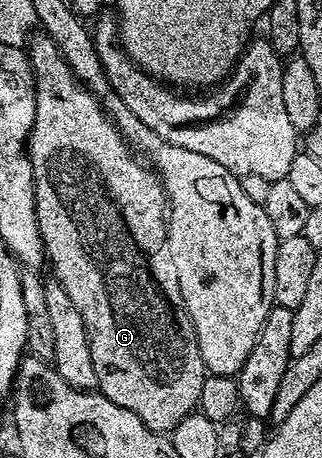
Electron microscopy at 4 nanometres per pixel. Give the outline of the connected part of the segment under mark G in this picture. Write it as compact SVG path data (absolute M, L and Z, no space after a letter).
M43 32L31 35L26 46L28 62L32 65L32 76L36 80L36 107L34 108L34 124L28 137L28 156L32 159L32 175L34 176L34 200L36 201L36 215L38 216L38 232L42 236L42 244L50 270L54 273L55 281L70 296L74 308L78 308L82 316L82 324L86 324L86 336L90 340L90 356L94 359L94 376L99 393L105 394L111 402L118 404L118 408L126 408L126 412L134 412L146 428L154 432L167 435L187 414L193 413L199 407L202 396L202 384L206 377L202 352L198 352L198 340L194 332L194 324L190 316L184 311L183 305L174 297L179 295L178 272L174 268L174 260L170 260L168 247L168 223L166 221L166 199L164 185L160 183L160 175L145 164L134 153L128 141L120 135L108 113L103 108L101 99L91 90L86 89L74 76L74 72L66 64L53 38Z

